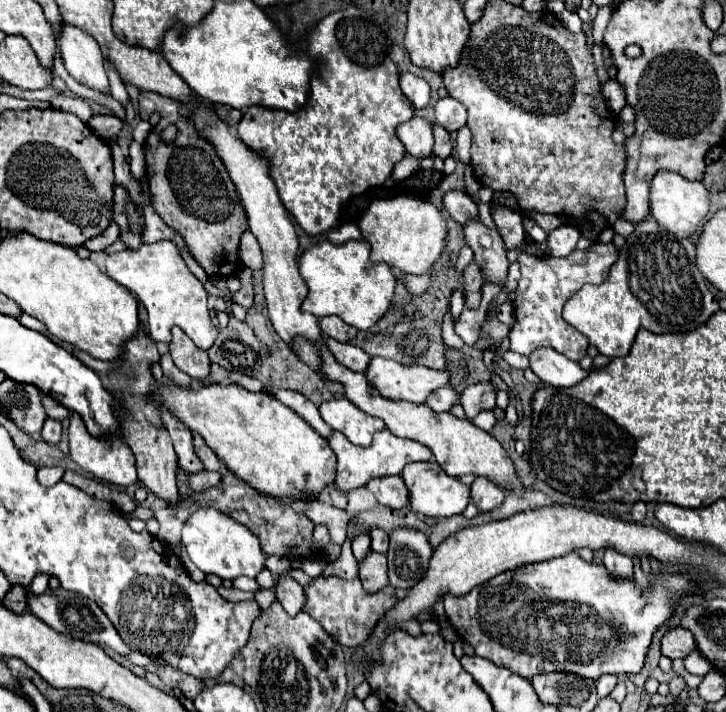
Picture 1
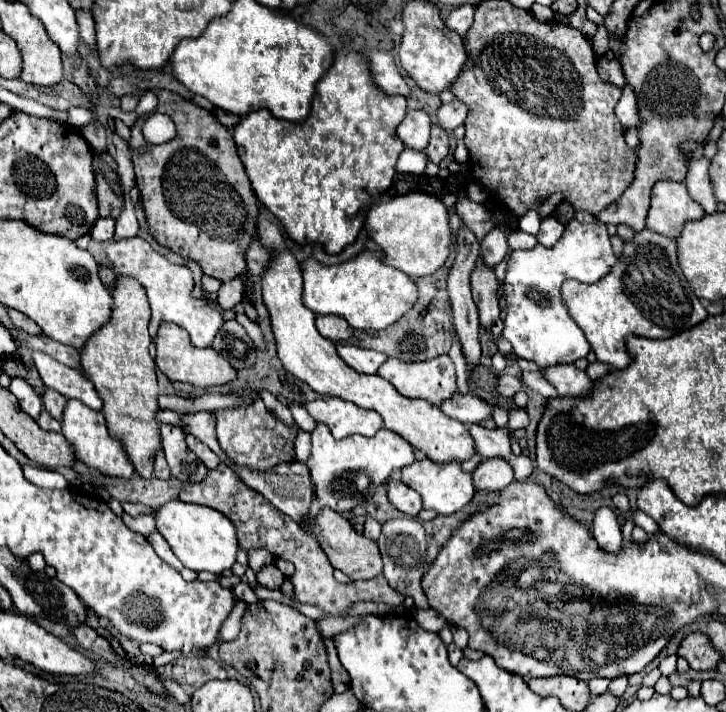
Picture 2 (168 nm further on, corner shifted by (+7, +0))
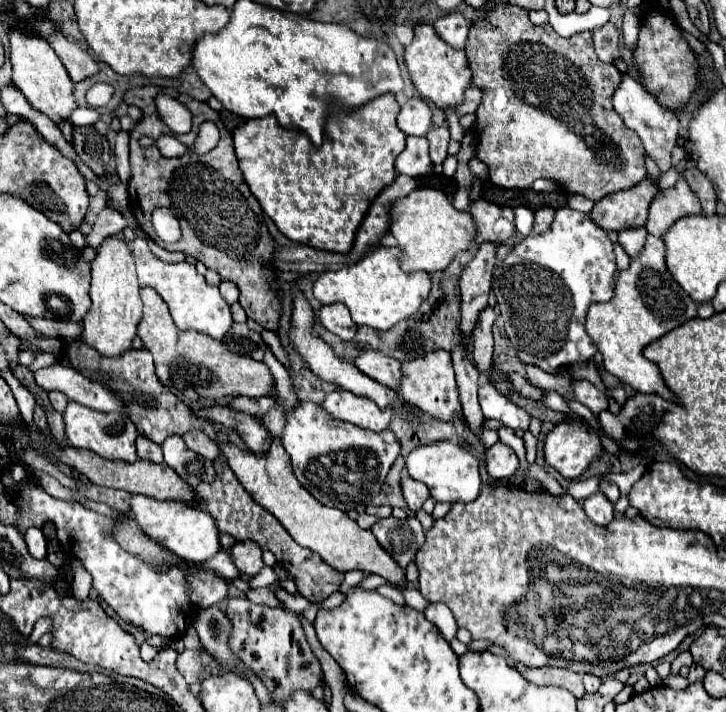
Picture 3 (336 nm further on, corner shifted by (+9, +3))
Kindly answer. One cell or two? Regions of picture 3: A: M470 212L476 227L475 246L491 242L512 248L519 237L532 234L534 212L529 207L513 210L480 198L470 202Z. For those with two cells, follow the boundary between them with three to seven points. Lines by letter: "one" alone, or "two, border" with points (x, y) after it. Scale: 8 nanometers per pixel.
A: two, border (514, 210), (515, 231), (519, 236)

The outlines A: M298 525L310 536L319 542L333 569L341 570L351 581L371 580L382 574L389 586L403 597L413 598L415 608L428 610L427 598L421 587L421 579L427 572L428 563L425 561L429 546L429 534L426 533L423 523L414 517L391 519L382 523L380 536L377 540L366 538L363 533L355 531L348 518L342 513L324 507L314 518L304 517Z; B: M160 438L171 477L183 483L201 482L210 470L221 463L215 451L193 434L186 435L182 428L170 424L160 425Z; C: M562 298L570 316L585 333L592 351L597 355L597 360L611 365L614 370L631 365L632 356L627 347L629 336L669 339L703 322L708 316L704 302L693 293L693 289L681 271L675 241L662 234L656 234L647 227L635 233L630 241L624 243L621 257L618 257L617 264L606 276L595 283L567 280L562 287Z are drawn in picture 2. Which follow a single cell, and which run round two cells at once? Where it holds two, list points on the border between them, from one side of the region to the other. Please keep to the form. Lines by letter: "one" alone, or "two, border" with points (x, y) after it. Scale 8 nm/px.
A: two, border (376, 540), (382, 559), (382, 573)
B: two, border (186, 435), (186, 445), (209, 471)
C: one

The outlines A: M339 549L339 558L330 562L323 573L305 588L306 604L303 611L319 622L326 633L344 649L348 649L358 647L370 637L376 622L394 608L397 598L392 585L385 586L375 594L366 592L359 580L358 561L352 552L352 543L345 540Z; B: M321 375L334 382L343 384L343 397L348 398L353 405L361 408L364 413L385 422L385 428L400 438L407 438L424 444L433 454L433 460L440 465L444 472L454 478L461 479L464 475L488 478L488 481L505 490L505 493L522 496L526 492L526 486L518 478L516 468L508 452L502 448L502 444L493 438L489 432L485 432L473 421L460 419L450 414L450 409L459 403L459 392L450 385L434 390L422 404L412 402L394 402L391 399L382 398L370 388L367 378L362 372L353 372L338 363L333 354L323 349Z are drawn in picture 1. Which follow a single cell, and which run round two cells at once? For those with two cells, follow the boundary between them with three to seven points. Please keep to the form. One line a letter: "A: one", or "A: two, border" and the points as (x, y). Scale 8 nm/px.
A: two, border (321, 575), (324, 577), (337, 576), (344, 579), (358, 578)
B: two, border (424, 405), (438, 412), (446, 411), (448, 413)

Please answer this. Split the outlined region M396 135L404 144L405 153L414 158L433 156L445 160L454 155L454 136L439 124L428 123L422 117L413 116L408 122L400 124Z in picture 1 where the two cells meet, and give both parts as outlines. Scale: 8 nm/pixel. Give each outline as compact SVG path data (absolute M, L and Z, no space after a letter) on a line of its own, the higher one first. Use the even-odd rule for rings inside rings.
M413 116L408 122L400 124L396 135L404 144L405 153L417 159L433 155L433 129L431 123L424 118Z
M433 124L433 157L441 158L445 160L450 155L454 155L454 136L451 136L449 132L444 131L439 124Z

